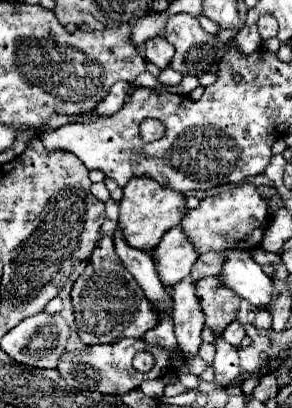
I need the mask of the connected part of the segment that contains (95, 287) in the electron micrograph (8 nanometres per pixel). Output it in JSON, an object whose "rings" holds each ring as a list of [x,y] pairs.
{"rings":[[[102,236],[88,258],[88,266],[72,288],[76,328],[84,344],[112,344],[120,338],[142,338],[144,332],[160,322],[158,312],[152,308],[142,288],[118,262],[120,258],[114,254],[112,236]]]}

